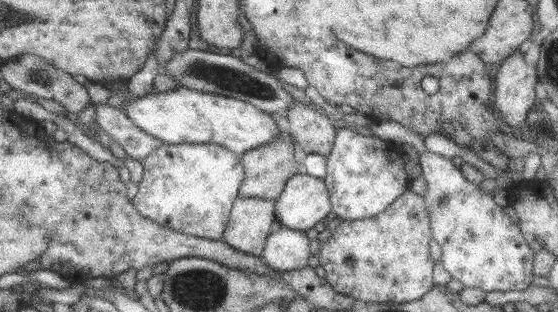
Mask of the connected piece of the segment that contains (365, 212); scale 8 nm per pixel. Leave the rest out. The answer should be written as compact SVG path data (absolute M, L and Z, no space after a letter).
M349 126L341 127L335 137L334 147L331 148L330 155L326 159L326 174L323 181L327 183L330 190L330 202L334 207L333 212L341 220L367 219L377 213L381 213L395 198L407 190L406 177L404 176L404 166L398 145L387 140L381 140L375 136L363 136L355 131L351 131Z

